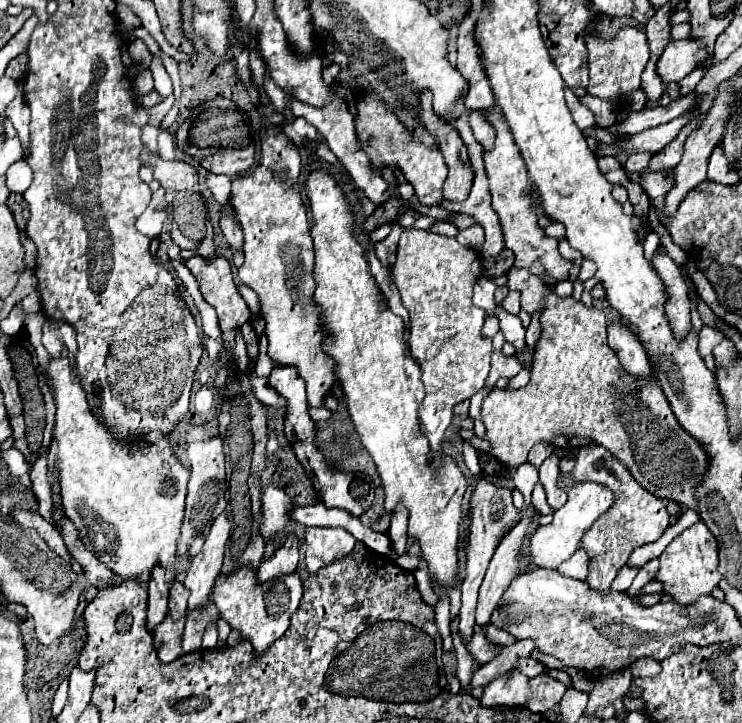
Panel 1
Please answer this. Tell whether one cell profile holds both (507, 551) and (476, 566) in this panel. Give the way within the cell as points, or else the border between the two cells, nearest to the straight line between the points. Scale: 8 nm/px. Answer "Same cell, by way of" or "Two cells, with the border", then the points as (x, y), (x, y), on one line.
Two cells, with the border (476, 624), (475, 611), (479, 589), (498, 544)

